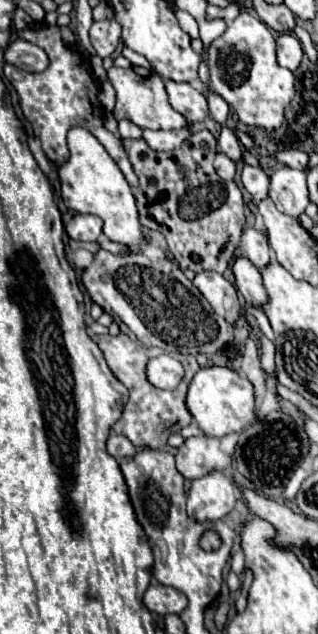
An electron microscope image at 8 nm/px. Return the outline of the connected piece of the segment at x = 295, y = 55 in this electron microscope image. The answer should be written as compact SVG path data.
M282 33L278 35L276 43L278 43L278 65L296 71L302 61L302 45L298 37L292 33Z

